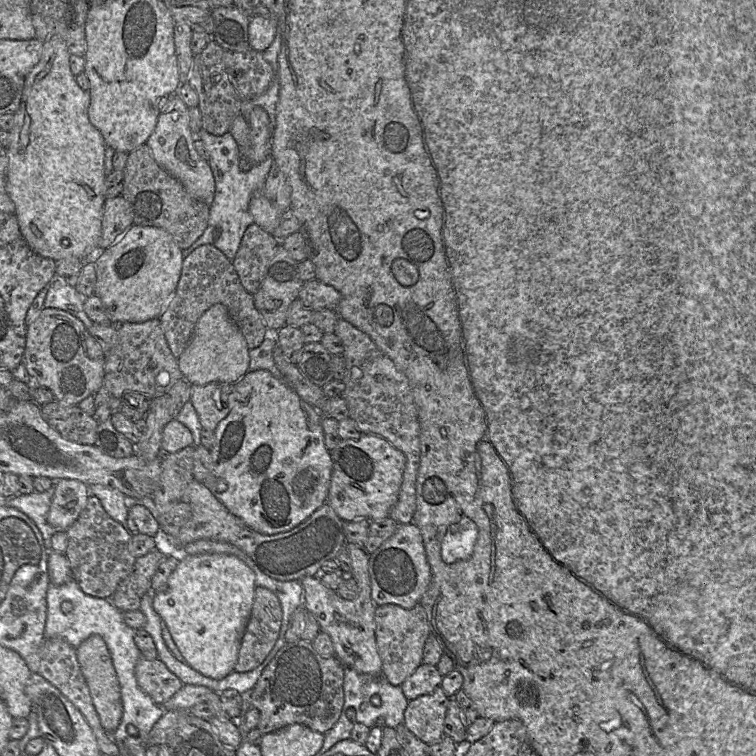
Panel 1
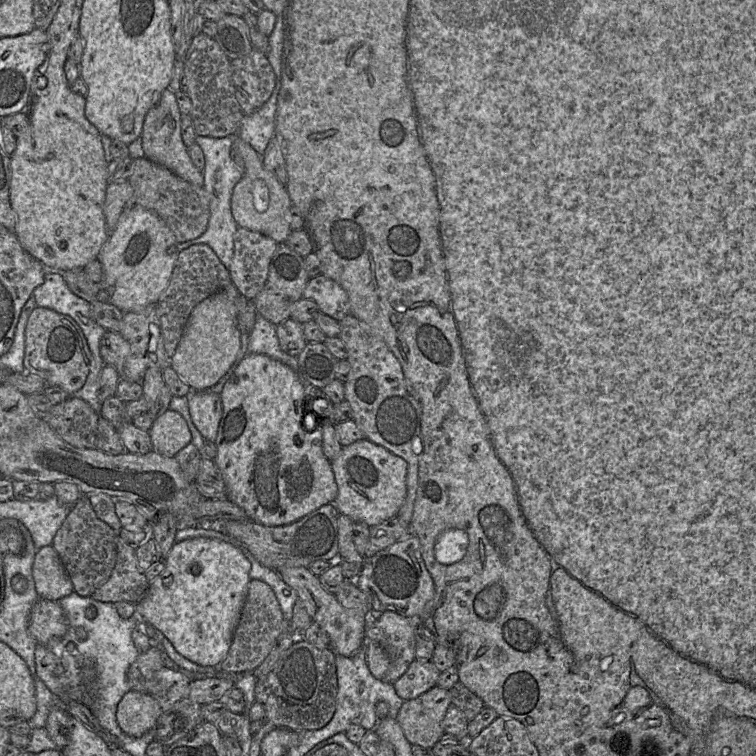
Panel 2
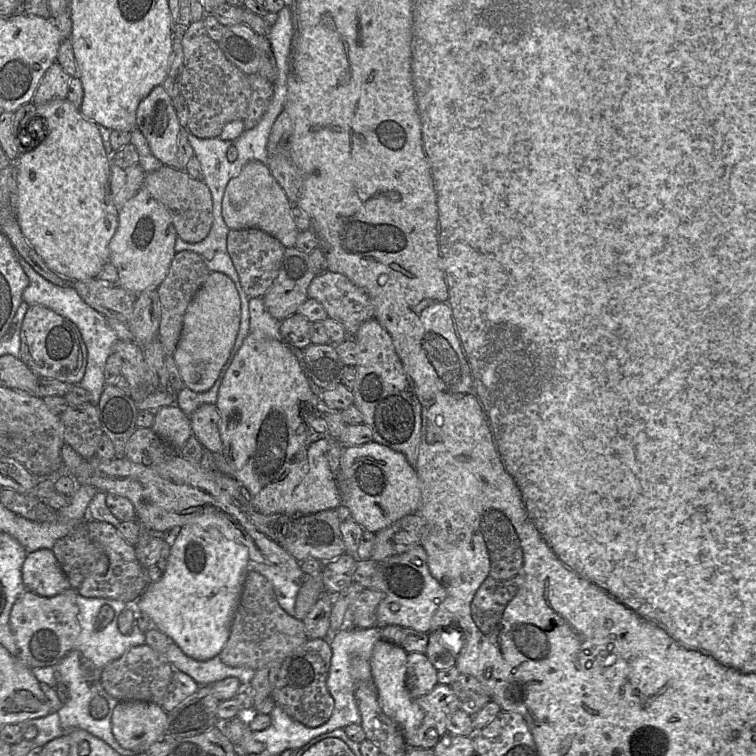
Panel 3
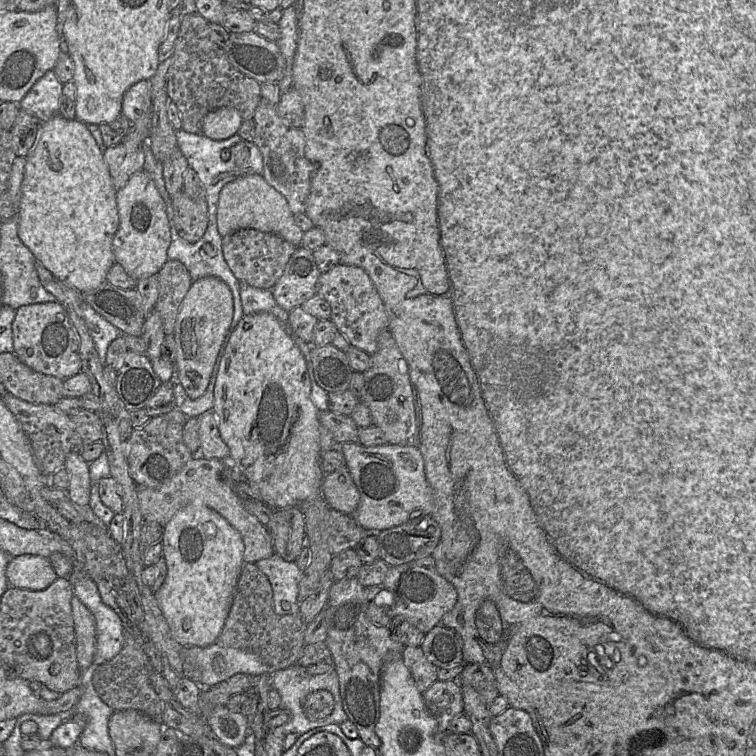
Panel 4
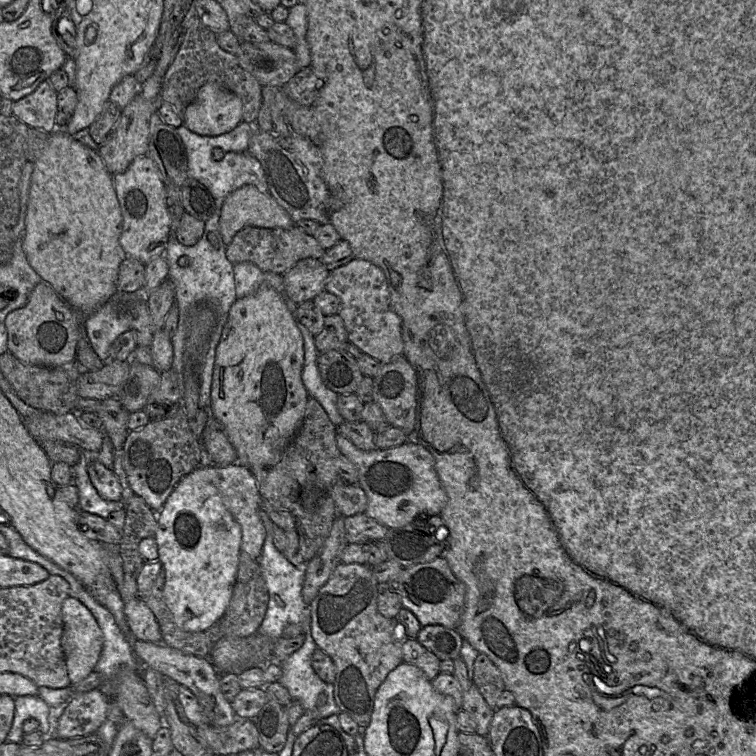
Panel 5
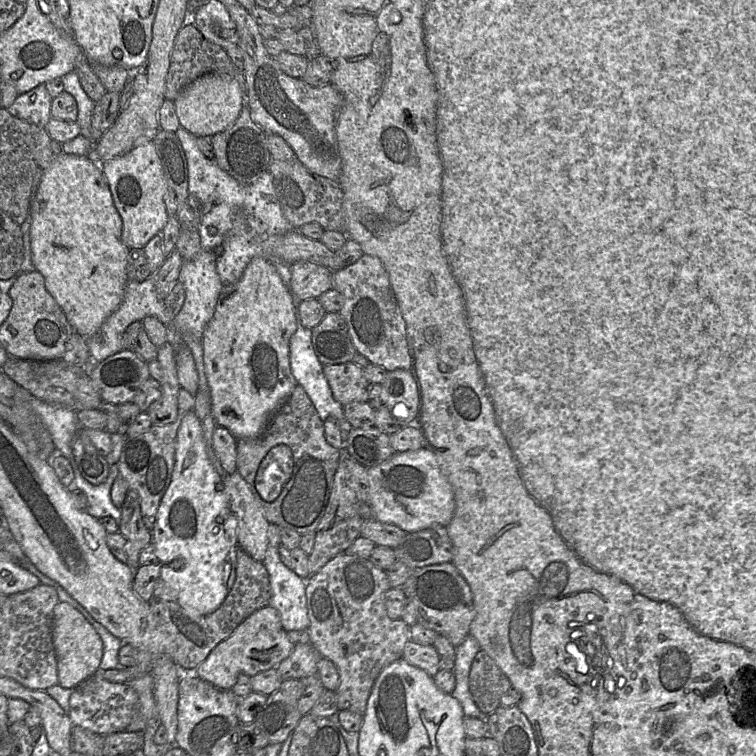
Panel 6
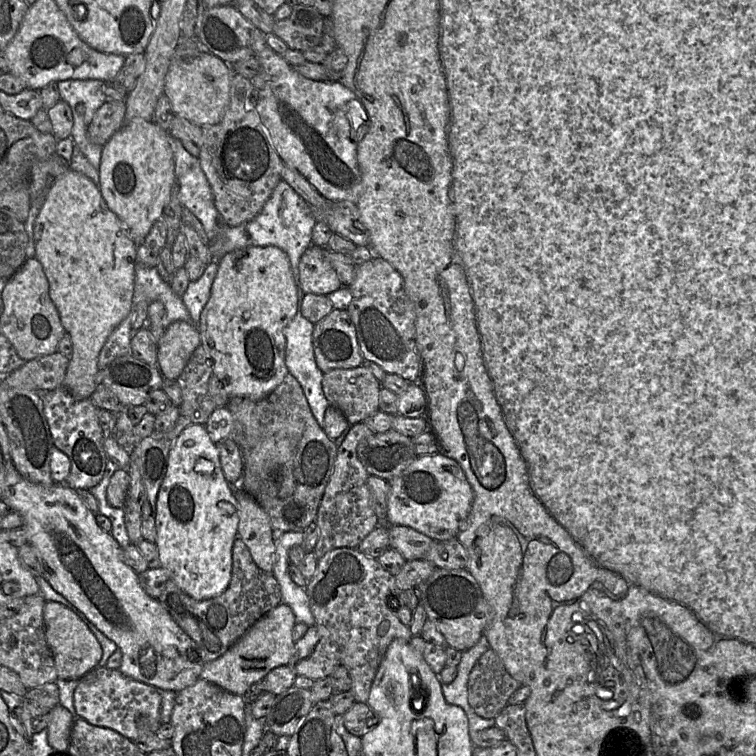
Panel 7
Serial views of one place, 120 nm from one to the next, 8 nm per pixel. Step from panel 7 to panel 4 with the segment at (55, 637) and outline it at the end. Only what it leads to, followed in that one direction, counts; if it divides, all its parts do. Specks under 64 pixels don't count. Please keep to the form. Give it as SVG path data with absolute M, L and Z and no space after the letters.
M75 596L71 599L76 637L76 656L81 671L93 662L96 651L96 624L93 614Z

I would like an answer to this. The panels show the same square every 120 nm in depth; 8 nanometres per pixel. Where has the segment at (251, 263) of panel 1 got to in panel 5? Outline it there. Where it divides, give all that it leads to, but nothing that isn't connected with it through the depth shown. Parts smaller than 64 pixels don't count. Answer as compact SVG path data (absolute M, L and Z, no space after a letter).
M297 225L289 228L245 227L226 245L226 257L233 265L241 262L250 262L262 271L281 275L299 260L308 257L320 259L324 253L325 249L321 247L318 241Z

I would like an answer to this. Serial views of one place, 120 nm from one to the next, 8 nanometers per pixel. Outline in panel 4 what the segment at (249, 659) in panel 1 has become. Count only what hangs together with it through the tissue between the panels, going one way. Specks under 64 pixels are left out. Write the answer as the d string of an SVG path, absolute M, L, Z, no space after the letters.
M250 564L241 572L229 615L216 642L226 647L250 651L273 671L277 671L297 663L305 645L306 629L307 623L301 614L275 613L273 590L268 577L256 564Z

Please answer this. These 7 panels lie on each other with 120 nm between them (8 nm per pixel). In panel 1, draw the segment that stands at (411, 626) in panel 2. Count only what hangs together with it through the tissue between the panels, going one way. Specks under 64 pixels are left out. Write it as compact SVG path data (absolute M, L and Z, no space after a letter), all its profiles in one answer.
M418 603L412 609L395 604L377 606L375 611L375 637L382 661L382 676L392 685L401 686L423 663L423 650L431 627L425 609Z

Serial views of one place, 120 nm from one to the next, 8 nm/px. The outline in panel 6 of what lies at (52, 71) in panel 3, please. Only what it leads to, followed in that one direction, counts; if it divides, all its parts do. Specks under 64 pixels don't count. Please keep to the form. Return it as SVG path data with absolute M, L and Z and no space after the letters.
M43 84L26 93L19 94L7 110L14 117L45 128L52 117L52 100L53 98Z

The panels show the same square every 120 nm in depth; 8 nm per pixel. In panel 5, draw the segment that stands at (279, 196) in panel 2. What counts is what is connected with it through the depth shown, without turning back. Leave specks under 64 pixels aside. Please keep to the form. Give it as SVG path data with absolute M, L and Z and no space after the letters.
M244 185L225 198L219 220L225 245L245 227L289 228L294 225L289 213L270 193L262 193L253 185Z

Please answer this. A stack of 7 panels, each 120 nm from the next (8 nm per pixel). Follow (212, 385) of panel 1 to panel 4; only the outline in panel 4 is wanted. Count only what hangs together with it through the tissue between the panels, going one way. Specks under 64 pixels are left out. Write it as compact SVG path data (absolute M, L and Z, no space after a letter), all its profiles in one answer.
M213 411L198 417L200 452L194 458L224 460L230 457L230 449L223 441L218 427L218 418Z

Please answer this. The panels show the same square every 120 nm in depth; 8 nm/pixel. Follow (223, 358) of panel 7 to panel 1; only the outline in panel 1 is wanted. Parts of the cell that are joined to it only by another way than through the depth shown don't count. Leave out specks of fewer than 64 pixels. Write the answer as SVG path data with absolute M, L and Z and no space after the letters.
M267 370L248 371L240 380L234 383L234 389L228 400L229 413L219 422L215 429L215 443L211 451L211 469L204 481L204 485L213 495L231 512L240 518L252 529L267 535L289 531L307 518L314 511L327 503L327 497L333 471L333 461L330 451L324 443L324 431L322 427L322 413L303 400L292 388L274 377Z

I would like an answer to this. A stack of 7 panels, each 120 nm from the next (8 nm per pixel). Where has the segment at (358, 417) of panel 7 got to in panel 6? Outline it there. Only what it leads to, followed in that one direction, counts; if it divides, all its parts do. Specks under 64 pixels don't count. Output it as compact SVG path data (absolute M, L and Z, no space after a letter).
M353 362L323 365L324 375L336 401L342 405L367 401L369 382L363 369Z

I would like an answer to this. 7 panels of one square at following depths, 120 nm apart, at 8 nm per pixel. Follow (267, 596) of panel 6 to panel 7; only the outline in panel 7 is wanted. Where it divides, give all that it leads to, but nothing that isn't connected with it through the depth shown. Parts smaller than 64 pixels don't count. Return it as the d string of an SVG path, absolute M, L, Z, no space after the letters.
M237 537L232 548L232 576L228 588L219 596L196 600L169 580L158 600L174 621L190 636L196 650L189 651L192 661L210 662L222 656L261 617L282 603L281 589L273 573L266 573L254 562L251 553Z

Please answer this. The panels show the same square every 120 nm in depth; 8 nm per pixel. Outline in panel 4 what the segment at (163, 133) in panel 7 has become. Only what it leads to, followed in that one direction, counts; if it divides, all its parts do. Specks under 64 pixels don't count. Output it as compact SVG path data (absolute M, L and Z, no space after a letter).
M145 170L134 173L126 185L117 191L116 201L119 226L112 241L115 262L119 263L136 281L157 274L168 260L167 249L171 242L171 232L166 204L154 181Z

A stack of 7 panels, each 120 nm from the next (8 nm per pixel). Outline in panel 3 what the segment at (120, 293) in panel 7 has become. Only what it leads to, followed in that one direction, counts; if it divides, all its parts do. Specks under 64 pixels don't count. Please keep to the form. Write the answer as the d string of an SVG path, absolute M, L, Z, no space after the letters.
M54 99L45 104L36 106L37 117L26 130L24 134L29 132L36 124L41 124L45 131L44 139L33 150L18 156L15 162L16 166L16 182L17 182L17 202L16 217L20 229L37 254L43 259L45 264L57 274L67 277L71 280L89 280L97 278L104 265L110 262L109 243L118 226L118 213L111 196L110 191L110 158L107 156L103 146L102 138L98 130L98 124L86 119L79 108L75 107L67 99Z

